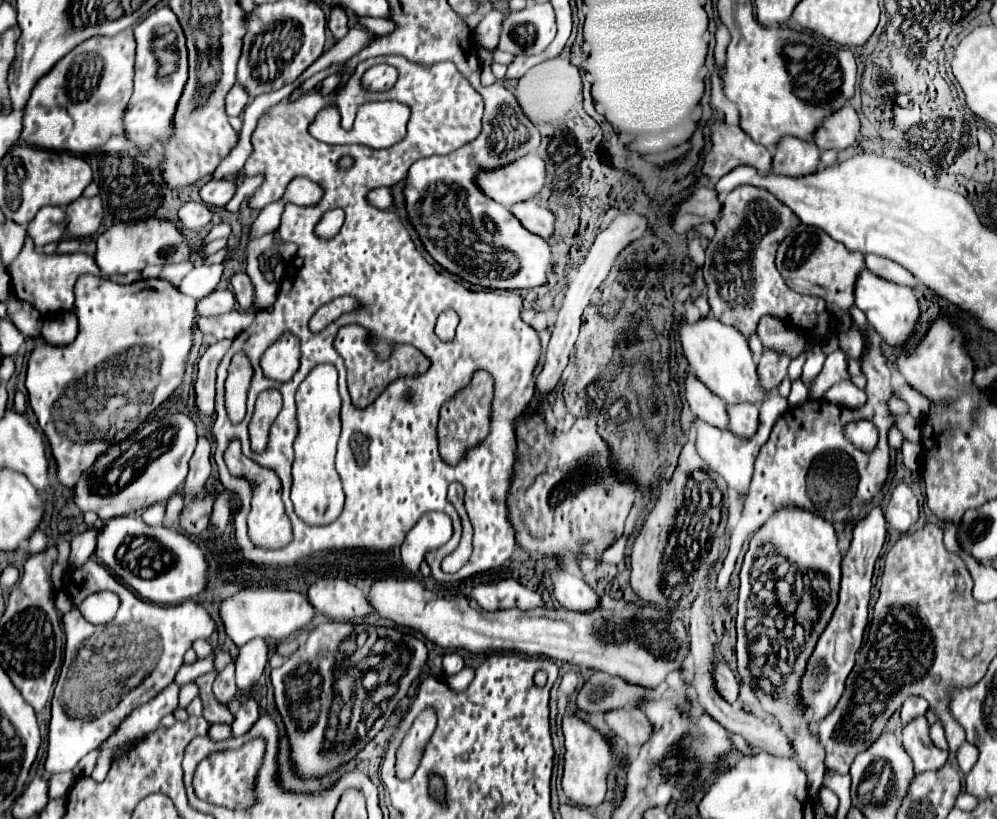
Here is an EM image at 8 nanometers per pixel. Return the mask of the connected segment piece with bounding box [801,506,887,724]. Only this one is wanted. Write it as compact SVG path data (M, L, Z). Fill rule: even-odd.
M873 508L867 518L857 522L853 530L853 540L849 552L843 556L843 578L841 578L841 592L839 592L839 604L835 608L835 614L831 622L827 624L825 632L821 634L815 652L811 654L807 662L807 672L801 680L801 700L807 708L807 714L811 718L811 724L825 718L833 708L835 702L839 702L845 680L855 664L855 654L863 644L863 630L867 626L867 606L869 606L869 590L871 590L871 578L873 568L879 558L879 552L885 542L885 518L881 508Z

